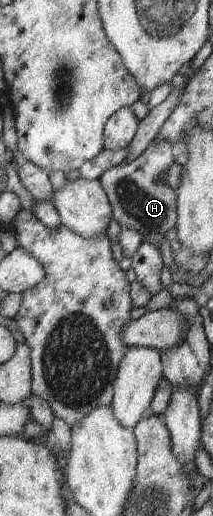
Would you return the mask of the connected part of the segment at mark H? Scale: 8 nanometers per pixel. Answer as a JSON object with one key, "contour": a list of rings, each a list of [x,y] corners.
{"contour":[[[160,139],[152,141],[146,150],[131,163],[104,171],[99,178],[106,192],[113,218],[121,227],[137,230],[142,234],[164,234],[177,226],[176,193],[172,186],[166,184],[165,172],[174,162],[171,142]]]}

